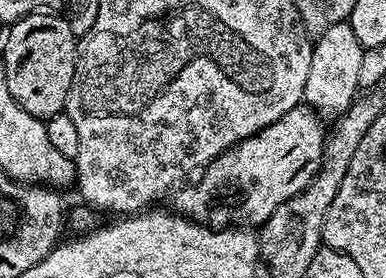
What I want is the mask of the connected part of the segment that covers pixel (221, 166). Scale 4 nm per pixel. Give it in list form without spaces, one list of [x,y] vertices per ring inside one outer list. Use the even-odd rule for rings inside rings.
[[[307,105],[290,109],[274,125],[224,151],[192,181],[197,183],[181,186],[175,192],[175,210],[185,219],[217,229],[233,225],[259,228],[282,201],[302,193],[319,171],[326,146],[326,131],[324,135],[320,122],[321,116]]]

